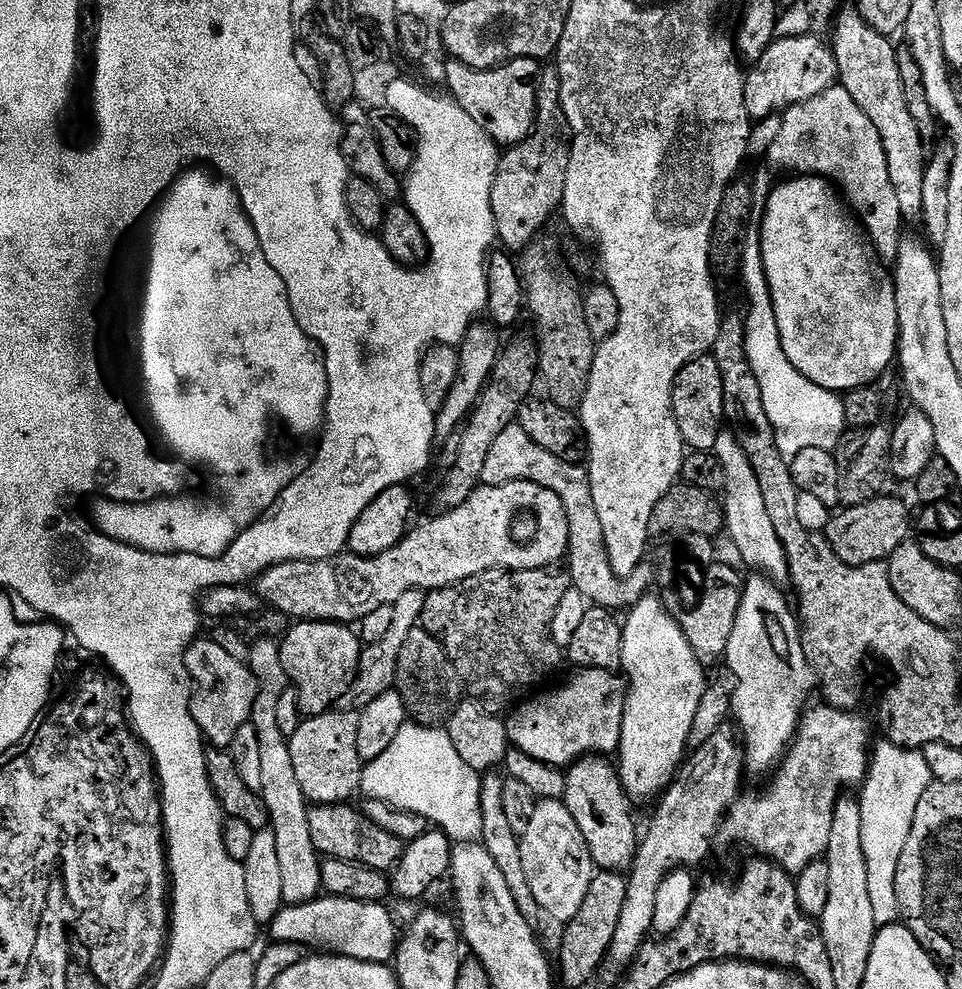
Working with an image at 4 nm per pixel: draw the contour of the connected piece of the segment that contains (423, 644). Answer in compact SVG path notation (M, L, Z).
M422 626L410 630L402 651L398 653L398 674L394 690L406 706L408 720L423 725L443 725L462 700L459 674L454 670L438 638L434 638Z

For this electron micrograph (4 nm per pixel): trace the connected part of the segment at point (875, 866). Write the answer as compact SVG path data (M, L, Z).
M881 742L877 748L875 745L871 749L868 774L862 785L864 793L859 793L858 799L862 810L862 851L866 854L866 878L877 926L900 920L898 894L894 890L898 858L902 858L902 850L906 850L906 838L910 838L910 826L914 826L918 798L922 798L933 783L923 751L900 748L887 742Z

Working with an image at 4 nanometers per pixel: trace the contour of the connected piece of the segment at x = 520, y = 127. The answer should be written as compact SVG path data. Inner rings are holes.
M518 58L499 68L471 68L454 59L444 68L447 95L456 101L498 146L522 142L536 124L536 99L542 64L539 60Z

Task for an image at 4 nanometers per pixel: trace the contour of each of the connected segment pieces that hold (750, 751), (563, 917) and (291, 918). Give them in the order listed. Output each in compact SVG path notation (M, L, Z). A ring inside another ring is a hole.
M763 574L749 575L744 582L742 602L738 606L738 618L734 618L734 630L726 653L726 667L734 674L736 689L732 695L731 719L742 737L742 747L746 768L749 773L771 773L784 758L784 753L792 747L796 739L796 729L800 717L809 703L808 695L817 687L818 677L804 653L804 643L800 641L801 625L797 613L788 605L781 589Z
M541 799L536 805L534 816L523 835L520 836L520 849L522 850L522 870L526 870L526 882L530 882L530 891L538 902L541 913L546 917L553 916L559 922L567 922L578 914L586 894L590 890L590 882L596 877L598 871L593 862L590 850L587 848L582 831L564 804L563 799Z
M324 894L305 904L289 904L281 908L270 925L271 939L281 944L303 944L309 950L319 950L324 954L345 956L371 964L388 964L396 955L398 928L396 932L390 917L384 916L381 920L376 917L383 914L384 907L383 903L371 904Z

